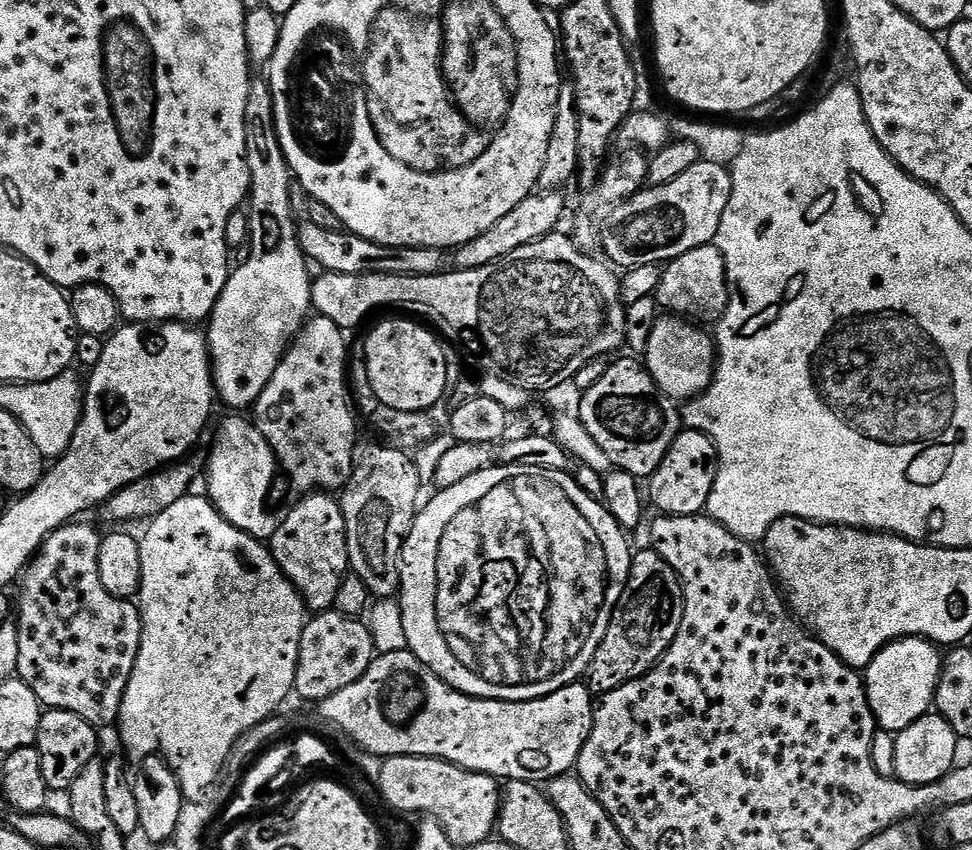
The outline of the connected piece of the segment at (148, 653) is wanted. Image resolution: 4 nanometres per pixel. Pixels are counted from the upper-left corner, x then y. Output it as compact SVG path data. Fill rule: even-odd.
M196 495L183 496L178 502L174 502L174 506L170 506L170 510L162 510L162 514L153 516L145 527L149 528L145 530L144 536L139 537L142 554L142 582L138 607L142 634L138 658L134 662L134 670L126 686L126 694L122 698L118 721L120 740L125 748L123 751L129 757L132 755L136 762L143 762L148 757L158 754L160 759L165 760L176 771L180 788L184 791L185 801L195 801L198 796L196 792L204 792L207 788L214 787L216 779L220 780L225 771L225 764L235 744L244 737L244 733L277 715L281 711L280 703L288 695L290 697L293 695L298 666L298 642L302 638L302 630L306 623L304 600L286 578L286 574L282 574L278 562L272 556L271 547L265 541L256 540L250 534L230 526L230 522L222 518L222 514L213 506L207 495Z

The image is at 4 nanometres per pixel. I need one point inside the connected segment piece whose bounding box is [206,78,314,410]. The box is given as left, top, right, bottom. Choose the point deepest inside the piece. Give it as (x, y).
(266, 301)

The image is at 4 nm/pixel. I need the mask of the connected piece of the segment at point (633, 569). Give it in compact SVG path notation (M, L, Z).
M648 546L645 552L637 551L632 557L628 581L622 598L607 617L606 634L600 639L598 650L583 674L593 697L602 698L607 692L618 690L626 682L641 680L670 650L682 626L684 591L675 570Z

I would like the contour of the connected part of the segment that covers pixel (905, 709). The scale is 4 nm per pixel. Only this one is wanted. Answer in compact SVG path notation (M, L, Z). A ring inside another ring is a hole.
M907 636L905 640L885 646L863 673L864 689L868 692L870 710L877 725L883 731L895 734L918 722L918 718L929 715L936 699L941 667L941 649L930 640Z

